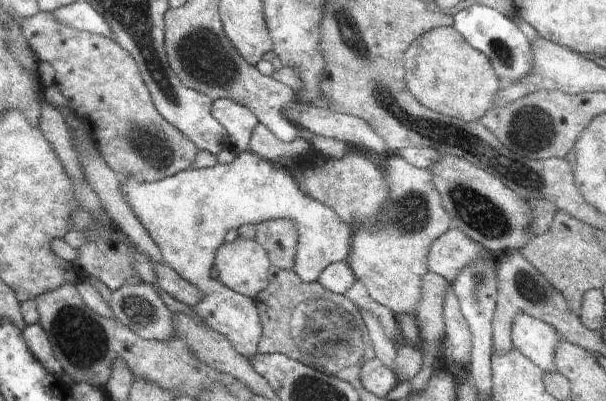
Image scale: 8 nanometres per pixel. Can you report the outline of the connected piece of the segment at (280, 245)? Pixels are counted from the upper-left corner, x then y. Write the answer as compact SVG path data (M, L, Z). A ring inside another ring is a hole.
M271 219L271 221L263 221L255 225L256 241L261 245L269 257L271 266L279 267L279 269L292 270L295 263L297 253L297 241L299 241L297 227L291 225L291 219Z

